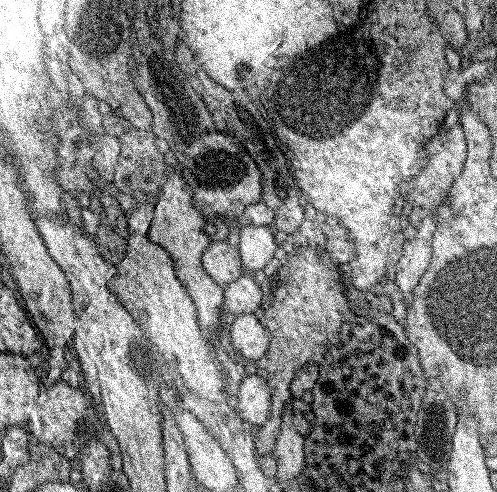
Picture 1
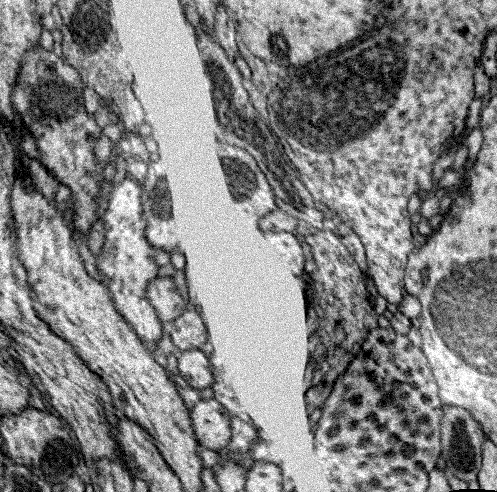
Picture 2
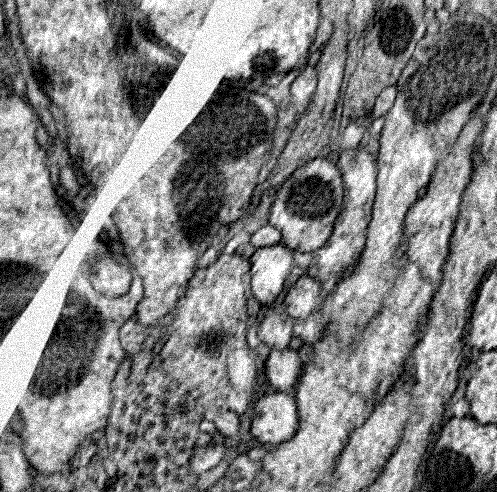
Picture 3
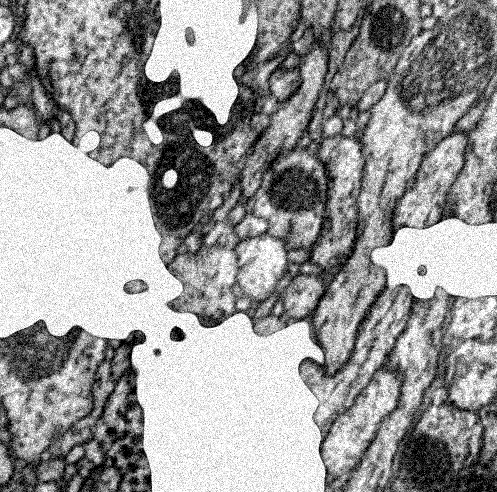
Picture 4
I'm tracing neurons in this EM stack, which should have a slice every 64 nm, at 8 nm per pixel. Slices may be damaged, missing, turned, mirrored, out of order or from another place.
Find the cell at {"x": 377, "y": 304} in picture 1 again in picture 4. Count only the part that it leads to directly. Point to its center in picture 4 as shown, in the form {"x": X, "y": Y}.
{"x": 120, "y": 364}

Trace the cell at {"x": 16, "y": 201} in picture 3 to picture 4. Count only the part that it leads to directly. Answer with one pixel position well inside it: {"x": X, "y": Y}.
{"x": 37, "y": 340}

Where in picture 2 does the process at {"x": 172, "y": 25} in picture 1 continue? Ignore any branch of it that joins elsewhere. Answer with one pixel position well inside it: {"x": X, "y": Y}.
{"x": 224, "y": 29}

